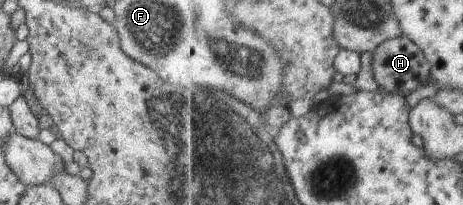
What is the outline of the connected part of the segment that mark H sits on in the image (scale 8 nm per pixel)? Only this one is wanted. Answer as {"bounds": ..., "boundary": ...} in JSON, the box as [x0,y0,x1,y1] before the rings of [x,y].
{"bounds":[373,35,432,96],"boundary":[[[404,35],[399,39],[390,39],[379,45],[373,53],[375,79],[383,90],[407,96],[419,86],[431,82],[432,65],[425,52],[411,38]]]}

